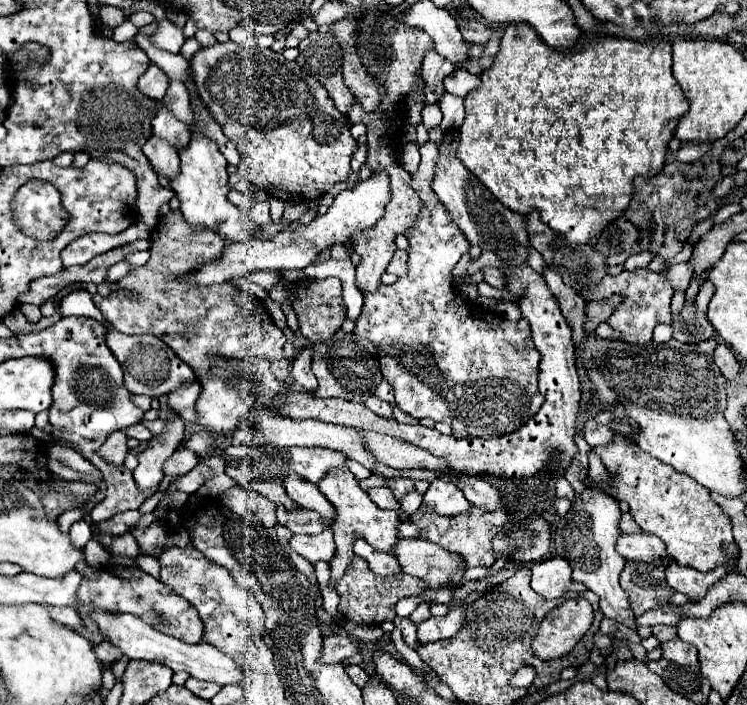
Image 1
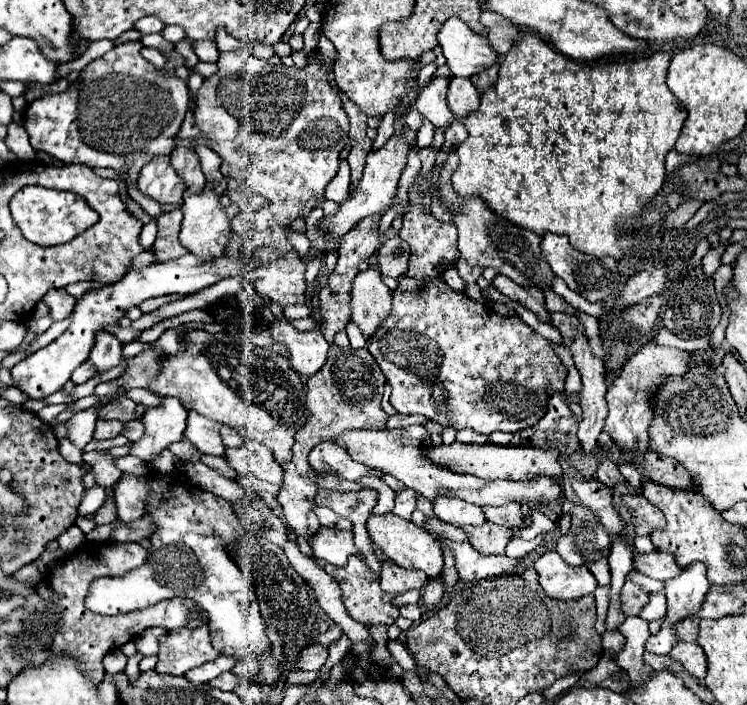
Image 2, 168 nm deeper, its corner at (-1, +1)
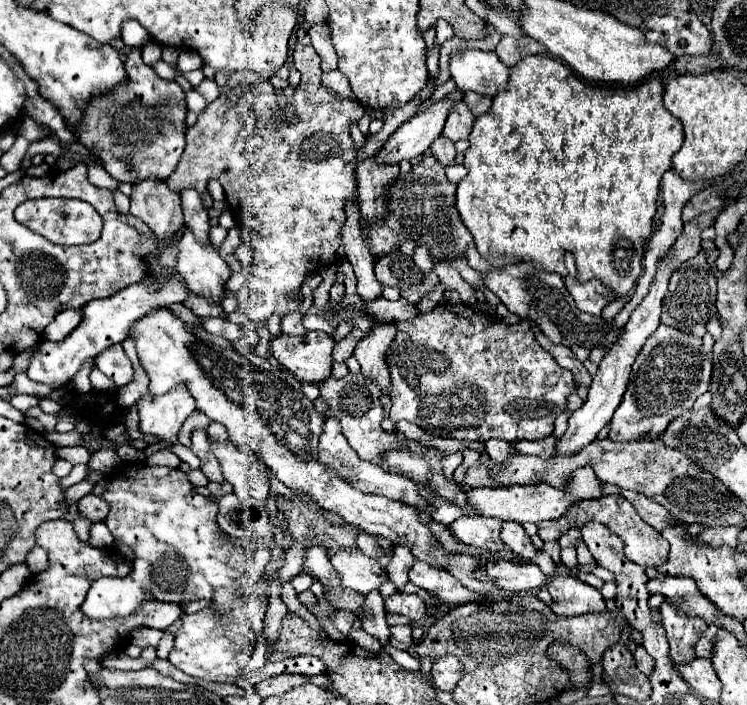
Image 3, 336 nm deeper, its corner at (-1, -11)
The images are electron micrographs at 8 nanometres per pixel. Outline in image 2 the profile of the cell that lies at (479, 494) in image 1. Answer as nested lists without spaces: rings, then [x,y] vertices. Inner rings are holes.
[[[509,502],[509,504],[503,504],[503,506],[485,506],[483,512],[485,512],[485,518],[489,522],[509,526],[509,528],[517,528],[523,520],[523,514],[521,514],[519,508],[521,508],[521,504]]]

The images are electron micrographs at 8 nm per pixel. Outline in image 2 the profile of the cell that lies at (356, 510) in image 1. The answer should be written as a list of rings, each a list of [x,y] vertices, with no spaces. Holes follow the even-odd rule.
[[[389,512],[389,514],[371,514],[369,520],[367,520],[367,531],[373,543],[383,550],[383,554],[391,562],[395,562],[397,566],[423,570],[429,578],[437,578],[441,574],[443,552],[441,552],[439,542],[431,534],[427,534],[425,530],[415,526],[413,522],[401,520],[399,516],[393,516],[393,512]]]

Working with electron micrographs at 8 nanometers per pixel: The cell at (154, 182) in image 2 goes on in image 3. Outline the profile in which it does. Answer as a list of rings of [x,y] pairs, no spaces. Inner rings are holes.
[[[141,180],[133,184],[131,214],[141,218],[159,240],[175,238],[183,224],[181,196],[171,192],[163,180]]]

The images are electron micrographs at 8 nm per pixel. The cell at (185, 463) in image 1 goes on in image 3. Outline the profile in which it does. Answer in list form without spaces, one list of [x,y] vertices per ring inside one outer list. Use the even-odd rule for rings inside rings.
[[[155,450],[147,460],[145,460],[147,466],[173,466],[173,468],[179,468],[181,466],[181,460],[177,458],[177,454],[169,452],[169,450]]]

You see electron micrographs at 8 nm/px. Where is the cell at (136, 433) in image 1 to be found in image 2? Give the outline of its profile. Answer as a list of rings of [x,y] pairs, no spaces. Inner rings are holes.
[[[97,420],[97,426],[95,426],[95,434],[93,438],[97,440],[107,440],[107,438],[115,438],[123,432],[123,422],[121,420]]]

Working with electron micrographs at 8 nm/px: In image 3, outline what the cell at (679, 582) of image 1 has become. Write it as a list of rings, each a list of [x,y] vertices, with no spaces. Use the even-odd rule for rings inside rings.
[[[665,602],[659,608],[659,612],[661,612],[661,626],[665,628],[667,642],[669,642],[671,662],[677,666],[677,664],[695,660],[693,644],[697,642],[697,636],[701,636],[701,632],[705,632],[707,624],[699,618],[679,616],[677,608],[671,606],[669,602]]]

